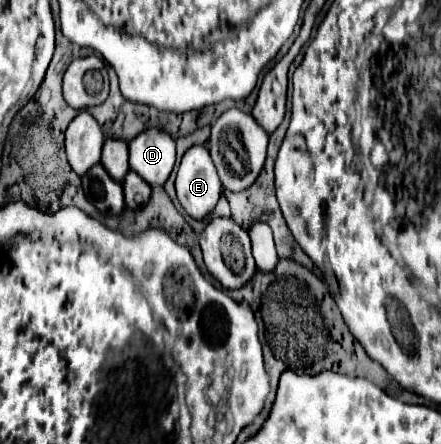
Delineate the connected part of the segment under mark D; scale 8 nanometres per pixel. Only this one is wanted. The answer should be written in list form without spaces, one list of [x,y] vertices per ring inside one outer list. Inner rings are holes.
[[[149,128],[129,142],[129,166],[149,186],[163,186],[175,164],[175,140]]]

